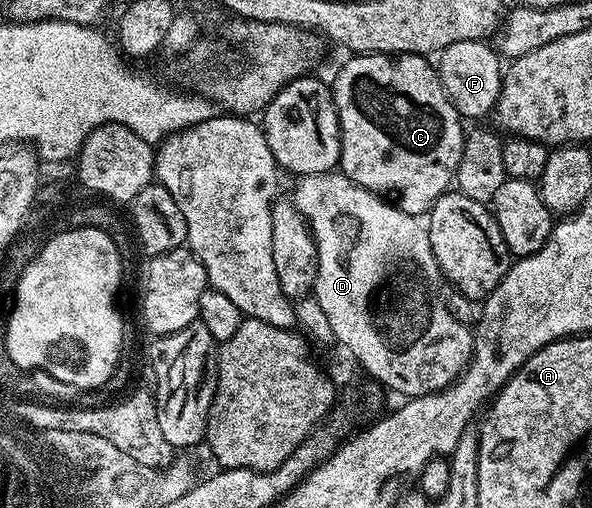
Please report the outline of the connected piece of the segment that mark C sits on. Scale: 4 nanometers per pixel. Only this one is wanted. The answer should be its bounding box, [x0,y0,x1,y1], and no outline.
[330,53,466,216]

